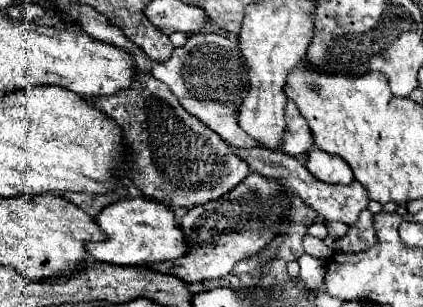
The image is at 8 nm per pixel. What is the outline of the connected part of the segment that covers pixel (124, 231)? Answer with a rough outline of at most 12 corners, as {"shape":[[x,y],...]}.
{"shape":[[122,197],[96,215],[86,253],[146,265],[186,251],[172,209]]}

